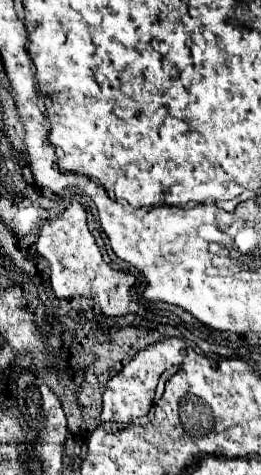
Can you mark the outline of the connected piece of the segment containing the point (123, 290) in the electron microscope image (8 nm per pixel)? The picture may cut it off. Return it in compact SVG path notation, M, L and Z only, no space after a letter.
M71 201L61 217L47 221L39 229L37 251L51 265L51 287L59 299L73 299L77 295L95 299L105 315L127 315L137 313L137 303L131 295L135 277L125 271L115 271L103 261L101 249L95 237L87 229L87 211L79 201Z

